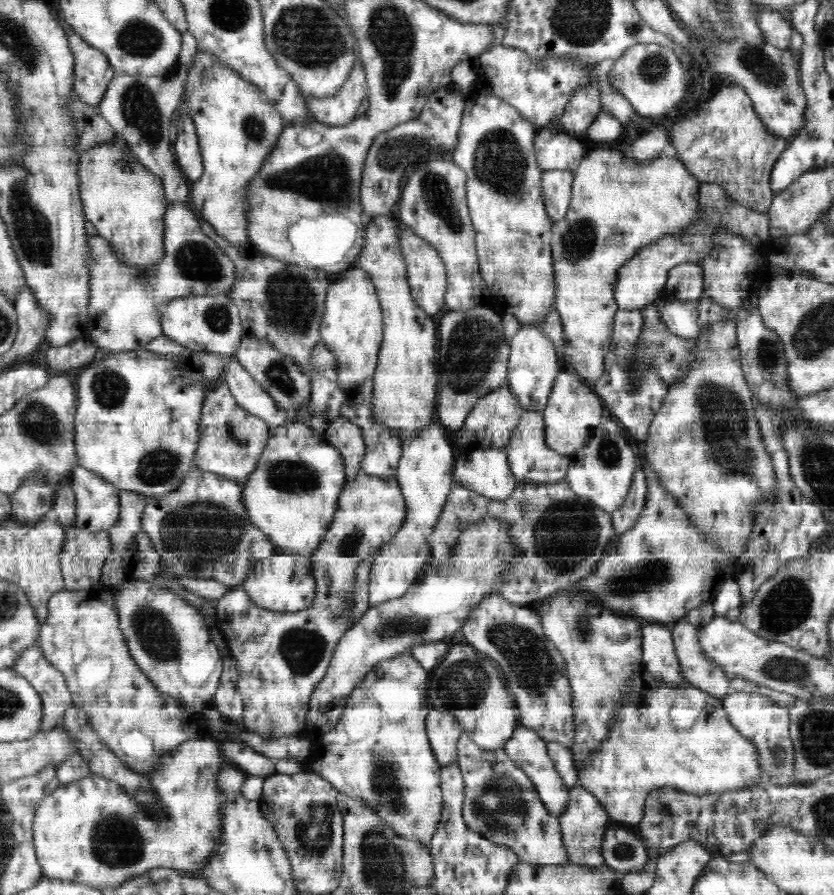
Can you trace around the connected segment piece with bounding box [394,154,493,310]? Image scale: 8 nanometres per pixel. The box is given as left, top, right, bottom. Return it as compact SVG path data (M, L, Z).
M437 155L429 157L424 164L418 166L413 174L408 176L405 186L402 186L399 202L394 211L401 222L408 226L416 236L423 238L432 248L435 248L447 272L448 288L444 300L445 310L468 310L483 306L493 309L491 298L486 288L486 281L480 275L478 255L475 247L475 230L470 218L470 210L466 194L467 174L457 166L451 155Z

